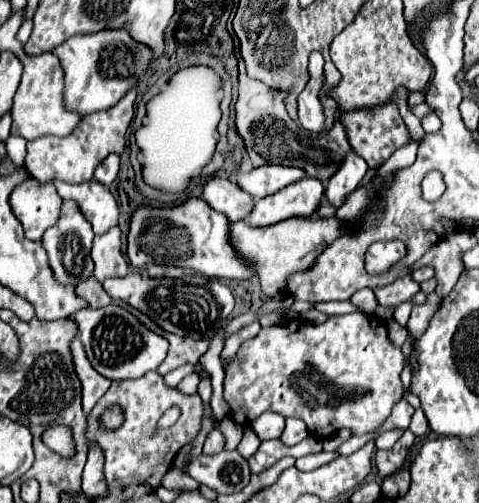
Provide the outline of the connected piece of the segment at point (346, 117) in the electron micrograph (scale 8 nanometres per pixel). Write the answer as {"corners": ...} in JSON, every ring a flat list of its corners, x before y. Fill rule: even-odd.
{"corners":[[391,100,388,105,376,105,374,109,354,109,354,111,340,111,340,121,346,129,348,143,352,149,368,163,368,169,380,167,396,149,410,141,410,133,406,129,404,119,398,113,396,103]]}

